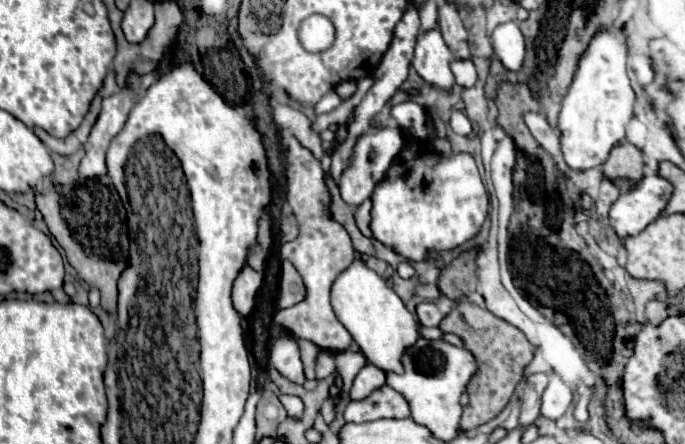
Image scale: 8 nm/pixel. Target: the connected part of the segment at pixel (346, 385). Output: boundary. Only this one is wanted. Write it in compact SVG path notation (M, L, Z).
M337 352L335 354L335 364L337 364L337 372L343 378L343 396L349 392L353 378L357 376L357 372L367 364L367 358L361 352Z

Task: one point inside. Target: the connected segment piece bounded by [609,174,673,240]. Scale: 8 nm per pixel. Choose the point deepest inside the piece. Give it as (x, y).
(636, 208)

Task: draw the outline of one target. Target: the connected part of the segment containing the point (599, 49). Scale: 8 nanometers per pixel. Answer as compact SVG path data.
M601 30L591 40L575 80L563 98L563 108L559 114L559 132L561 132L561 152L569 168L589 170L605 164L609 158L609 148L621 144L626 136L626 126L633 119L633 102L635 94L625 72L625 44L621 32Z

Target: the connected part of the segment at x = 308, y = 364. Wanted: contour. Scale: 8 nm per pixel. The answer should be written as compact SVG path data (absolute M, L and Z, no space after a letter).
M287 332L289 336L293 336L297 340L297 346L301 348L301 360L303 360L303 368L305 368L305 378L315 380L315 362L317 356L323 352L321 348L317 348L317 344L309 344L309 340L301 340L297 338L293 332Z

